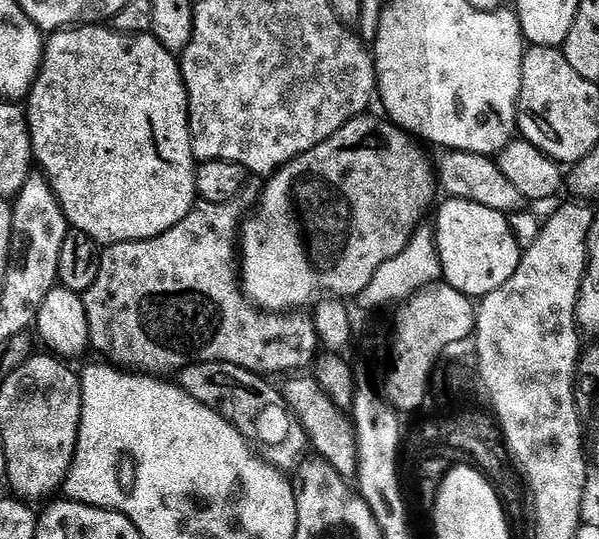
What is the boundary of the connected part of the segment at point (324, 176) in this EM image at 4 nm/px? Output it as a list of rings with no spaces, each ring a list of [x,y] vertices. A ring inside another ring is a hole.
[[[371,115],[353,117],[345,126],[341,126],[341,130],[328,136],[325,142],[301,154],[296,160],[290,160],[266,181],[267,189],[263,192],[263,209],[259,212],[259,220],[268,229],[262,228],[257,220],[251,220],[248,224],[246,221],[241,228],[241,287],[247,293],[248,300],[260,309],[275,310],[280,304],[283,307],[280,309],[291,310],[294,304],[303,300],[299,288],[315,288],[322,280],[335,291],[332,293],[336,297],[358,297],[369,286],[379,267],[389,262],[389,258],[397,258],[397,254],[405,250],[407,243],[424,223],[423,215],[435,196],[435,190],[437,192],[436,169],[418,148],[420,145],[416,137],[404,132],[398,124],[382,115]],[[299,212],[307,212],[307,228],[299,221]],[[270,236],[272,242],[279,247],[281,255],[287,256],[292,252],[299,256],[295,260],[299,267],[296,285],[291,284],[280,292],[275,280],[285,279],[286,270],[279,264],[263,264],[263,240]],[[306,243],[311,244],[312,250],[319,255],[320,273],[315,269],[314,262],[303,256],[307,252]]]

